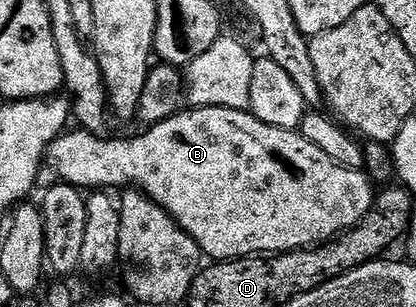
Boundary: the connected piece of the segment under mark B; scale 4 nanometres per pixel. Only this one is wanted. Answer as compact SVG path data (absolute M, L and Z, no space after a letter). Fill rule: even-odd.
M194 107L192 109L182 109L170 119L165 119L161 123L150 126L143 135L137 135L133 140L111 139L100 135L92 135L90 131L84 129L66 130L65 134L59 136L52 145L49 146L47 156L47 167L57 174L58 180L70 183L73 187L82 189L113 189L109 187L128 188L132 185L136 190L141 191L147 197L159 204L164 211L179 224L189 236L199 245L202 256L213 261L224 261L226 259L247 259L250 257L276 257L284 255L287 251L304 251L306 249L316 249L322 243L328 243L352 230L363 217L368 215L375 207L375 191L373 195L374 180L370 179L364 170L352 171L343 169L343 165L335 165L323 149L311 145L307 137L301 135L300 130L288 131L279 129L275 125L267 125L259 121L248 110L219 108L219 107Z

